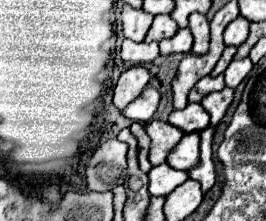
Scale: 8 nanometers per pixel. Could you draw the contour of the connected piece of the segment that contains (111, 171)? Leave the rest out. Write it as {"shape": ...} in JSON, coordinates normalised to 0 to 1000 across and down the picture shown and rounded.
{"shape":[[[436,624],[376,652],[323,733],[323,842],[331,860],[391,869],[466,824],[481,661]]]}

